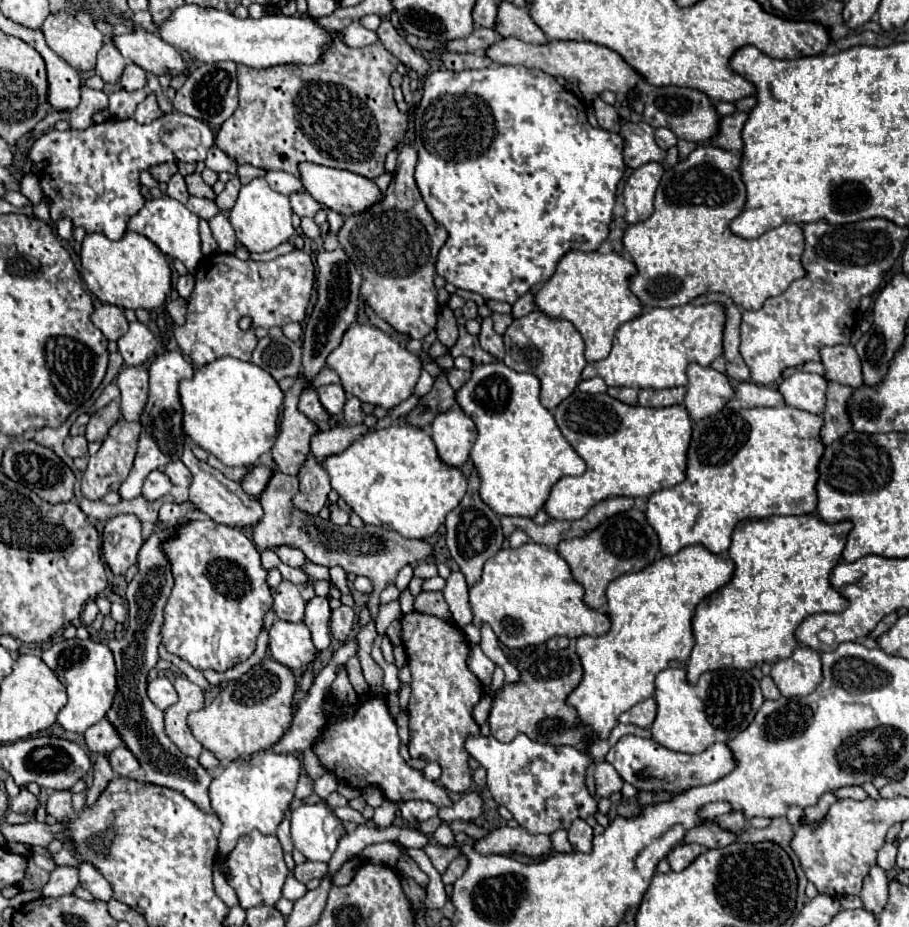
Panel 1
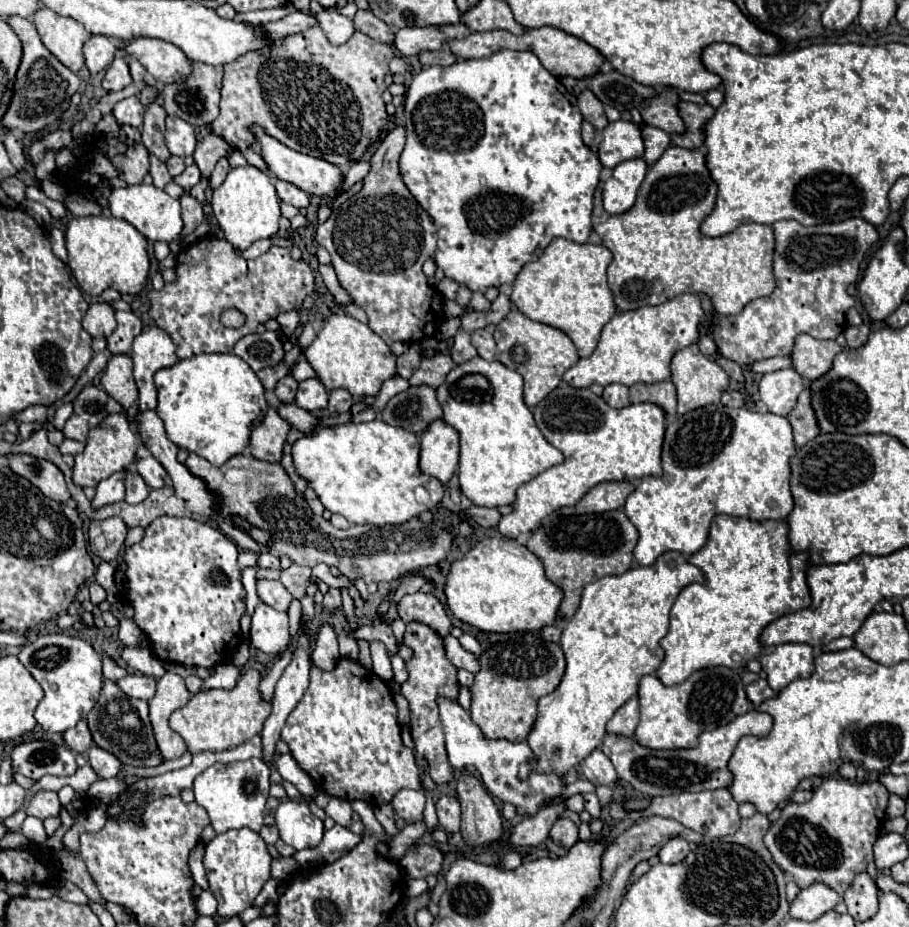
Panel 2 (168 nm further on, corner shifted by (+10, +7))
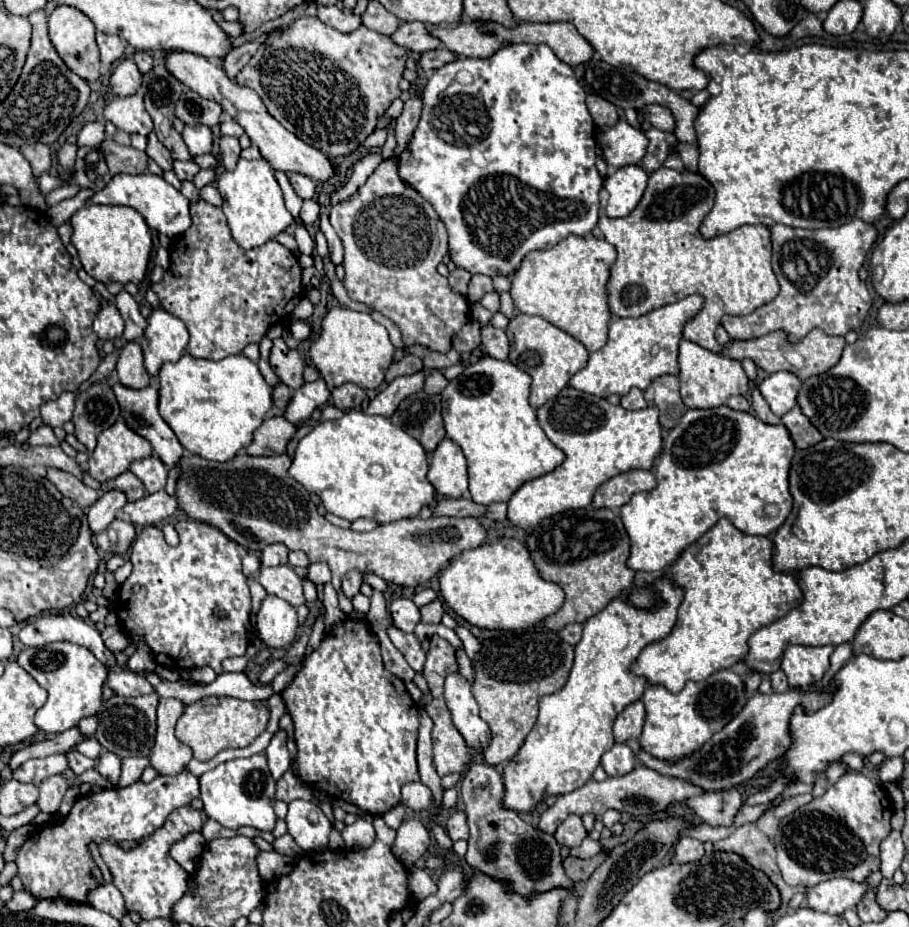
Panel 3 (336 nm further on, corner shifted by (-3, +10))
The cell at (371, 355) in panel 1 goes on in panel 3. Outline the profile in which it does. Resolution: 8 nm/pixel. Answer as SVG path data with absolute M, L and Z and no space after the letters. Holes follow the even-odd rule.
M334 306L322 318L322 332L310 346L310 360L318 368L328 388L352 382L364 390L378 388L384 382L384 372L392 364L394 346L388 338L388 330L374 322L370 314L360 314L350 308Z

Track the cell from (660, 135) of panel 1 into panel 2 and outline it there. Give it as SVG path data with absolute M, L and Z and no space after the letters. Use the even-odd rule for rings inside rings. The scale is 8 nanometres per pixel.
M651 125L643 127L643 141L645 141L643 159L647 161L647 165L653 165L671 143L669 135L663 129L657 129L657 127L651 127Z

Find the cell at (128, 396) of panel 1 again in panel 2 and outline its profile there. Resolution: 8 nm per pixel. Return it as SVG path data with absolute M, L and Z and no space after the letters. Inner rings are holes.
M113 355L101 375L101 387L109 397L121 403L123 409L131 409L137 401L137 385L133 379L133 361L129 355Z

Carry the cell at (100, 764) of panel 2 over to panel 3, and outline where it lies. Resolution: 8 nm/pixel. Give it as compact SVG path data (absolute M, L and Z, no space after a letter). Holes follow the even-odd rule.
M102 752L100 758L98 758L98 764L96 764L96 770L106 780L116 784L118 778L120 778L120 758L116 754L112 754L112 752Z

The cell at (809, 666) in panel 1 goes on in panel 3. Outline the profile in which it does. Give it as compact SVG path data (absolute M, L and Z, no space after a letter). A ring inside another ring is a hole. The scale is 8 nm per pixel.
M788 646L782 658L782 670L790 686L810 686L820 682L830 668L834 646Z

